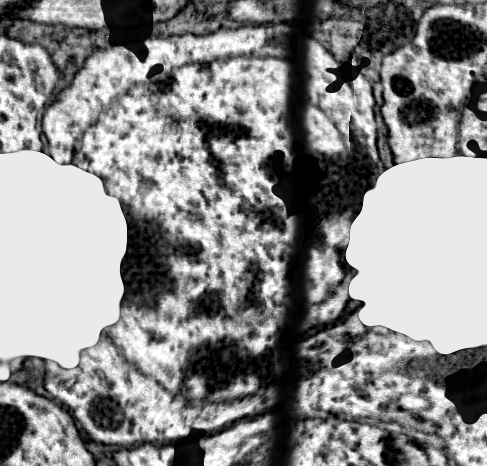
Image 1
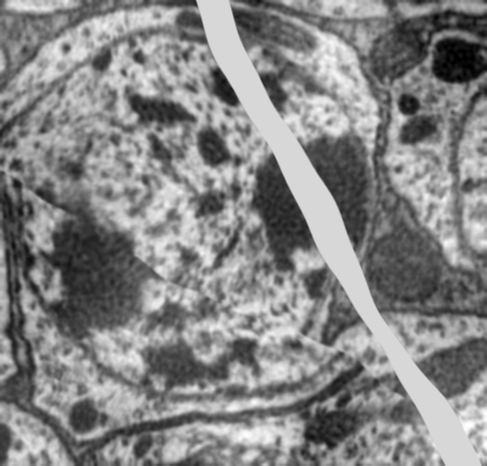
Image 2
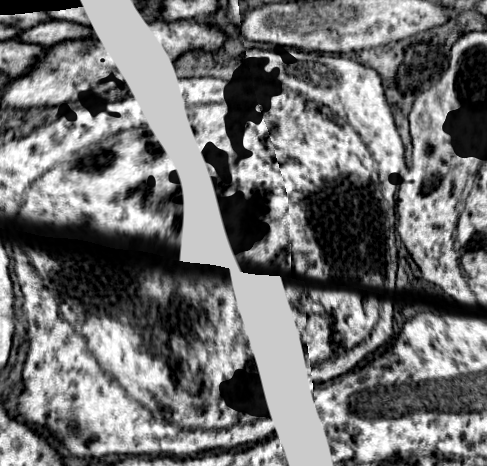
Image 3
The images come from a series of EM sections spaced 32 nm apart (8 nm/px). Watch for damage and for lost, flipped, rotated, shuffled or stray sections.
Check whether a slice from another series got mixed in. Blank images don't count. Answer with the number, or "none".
none

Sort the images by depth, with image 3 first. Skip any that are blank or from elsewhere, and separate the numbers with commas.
3, 2, 1

